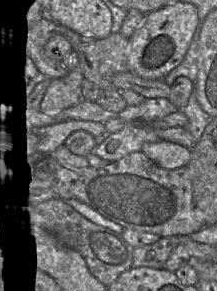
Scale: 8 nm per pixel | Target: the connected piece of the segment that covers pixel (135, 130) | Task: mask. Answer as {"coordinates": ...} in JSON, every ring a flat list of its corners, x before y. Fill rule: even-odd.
{"coordinates":[[145,98,142,103,136,106,127,106,118,116,126,125,118,132,111,133,107,139,97,145,93,153,108,162,117,161,124,156,142,150,145,143,161,140,156,134,157,128,152,128,149,123,155,119,164,117,178,110,167,98]]}

